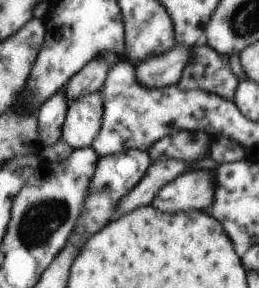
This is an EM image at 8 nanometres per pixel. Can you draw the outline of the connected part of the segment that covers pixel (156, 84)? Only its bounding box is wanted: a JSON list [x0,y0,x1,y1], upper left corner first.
[135,44,192,89]

